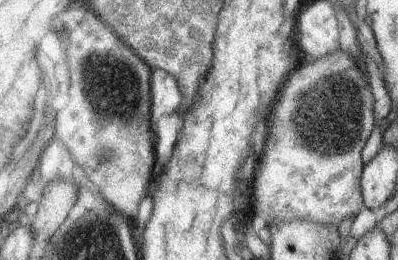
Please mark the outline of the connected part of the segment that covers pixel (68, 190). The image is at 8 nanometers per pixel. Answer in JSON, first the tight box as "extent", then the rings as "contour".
{"extent":[31,180,80,244],"contour":[[[56,180],[46,187],[46,195],[40,199],[40,211],[32,215],[31,230],[34,244],[38,241],[50,241],[56,237],[60,224],[67,219],[68,213],[76,203],[80,184]]]}

